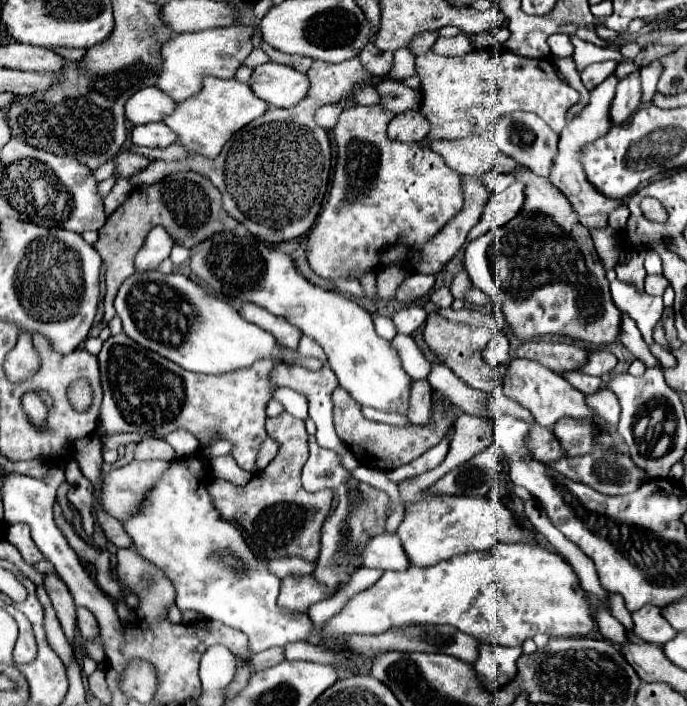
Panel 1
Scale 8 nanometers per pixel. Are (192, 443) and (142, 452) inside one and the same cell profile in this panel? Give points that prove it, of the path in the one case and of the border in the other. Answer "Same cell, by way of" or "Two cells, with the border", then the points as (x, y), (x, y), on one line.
Two cells, with the border (153, 436), (168, 442), (176, 451), (176, 457)

